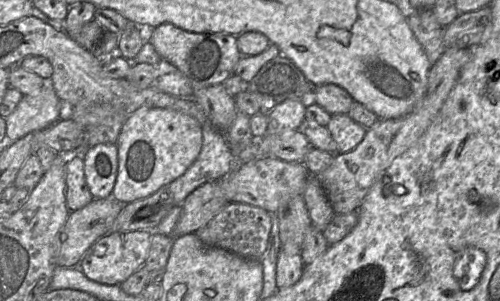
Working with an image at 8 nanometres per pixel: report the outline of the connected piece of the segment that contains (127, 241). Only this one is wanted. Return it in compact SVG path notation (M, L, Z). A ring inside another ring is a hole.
M146 230L109 232L99 238L86 251L77 267L95 282L120 285L144 265L150 248L152 233Z

